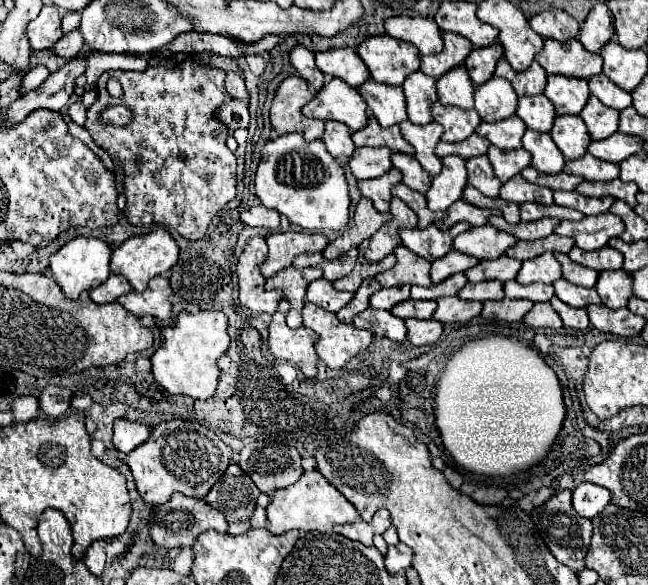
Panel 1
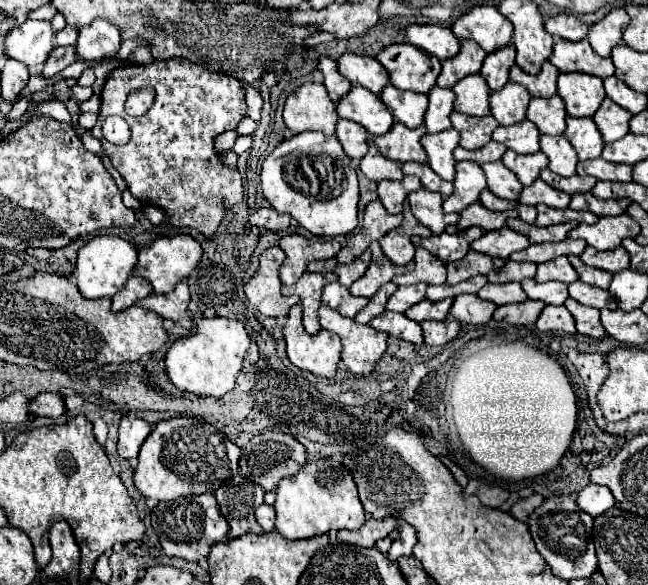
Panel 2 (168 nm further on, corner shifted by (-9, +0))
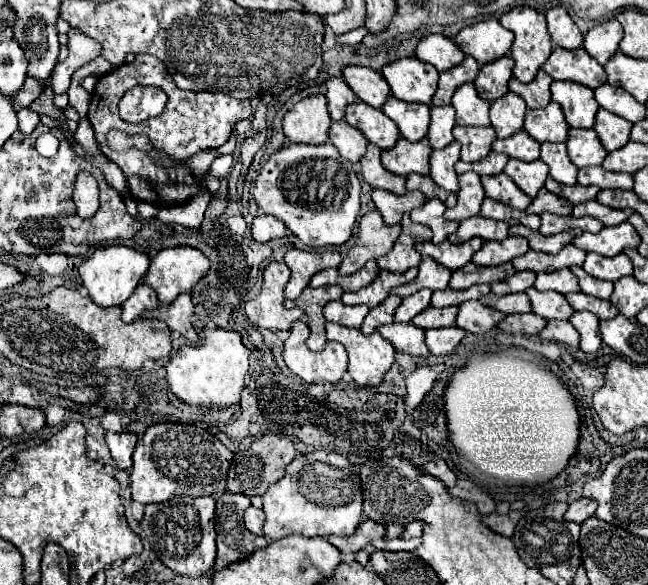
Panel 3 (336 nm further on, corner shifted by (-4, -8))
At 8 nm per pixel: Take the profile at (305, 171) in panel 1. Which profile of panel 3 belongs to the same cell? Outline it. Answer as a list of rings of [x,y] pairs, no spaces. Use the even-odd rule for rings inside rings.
[[[289,144],[267,160],[253,188],[257,206],[277,216],[307,246],[341,246],[351,238],[355,218],[359,214],[361,184],[349,160],[343,160],[333,144],[307,146]]]

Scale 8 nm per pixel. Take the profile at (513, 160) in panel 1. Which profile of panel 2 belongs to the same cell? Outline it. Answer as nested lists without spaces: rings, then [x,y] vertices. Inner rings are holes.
[[[508,150],[502,158],[504,166],[510,168],[518,180],[524,184],[524,186],[530,186],[534,180],[540,178],[540,172],[548,166],[548,160],[546,160],[546,154],[542,152],[536,152],[536,154],[528,154],[528,156],[522,156],[522,154],[516,154],[512,150]]]

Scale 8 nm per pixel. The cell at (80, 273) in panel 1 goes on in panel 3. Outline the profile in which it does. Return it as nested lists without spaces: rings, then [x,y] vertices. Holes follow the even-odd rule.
[[[103,246],[97,248],[81,266],[79,266],[79,276],[83,286],[89,292],[89,298],[107,308],[107,306],[119,306],[123,304],[139,284],[139,280],[145,276],[149,268],[149,258],[143,252],[137,252],[127,246]]]

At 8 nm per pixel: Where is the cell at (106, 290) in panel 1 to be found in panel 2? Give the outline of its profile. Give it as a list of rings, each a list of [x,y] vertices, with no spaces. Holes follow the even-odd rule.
[[[130,276],[130,280],[128,280],[126,286],[122,288],[122,292],[118,292],[118,294],[112,298],[112,310],[114,310],[114,312],[122,312],[122,310],[134,306],[138,300],[146,298],[148,294],[152,294],[150,282],[144,280],[144,278],[138,278],[138,276]]]

